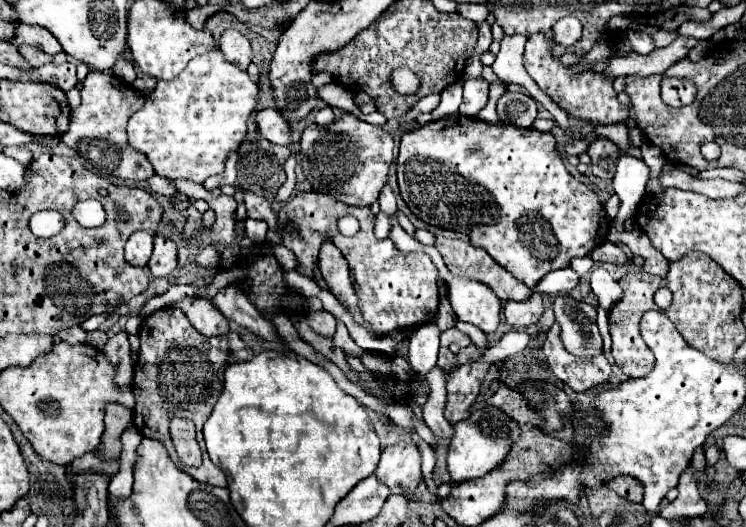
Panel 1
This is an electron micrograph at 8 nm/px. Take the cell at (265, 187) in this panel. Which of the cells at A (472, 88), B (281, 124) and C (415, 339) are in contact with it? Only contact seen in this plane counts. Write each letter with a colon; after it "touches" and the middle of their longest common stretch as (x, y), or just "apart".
A: apart
B: touches (263, 137)
C: apart

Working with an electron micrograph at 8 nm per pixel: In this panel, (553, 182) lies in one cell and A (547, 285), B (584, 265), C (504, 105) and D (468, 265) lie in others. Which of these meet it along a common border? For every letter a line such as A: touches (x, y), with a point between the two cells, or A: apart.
A: touches (549, 273)
B: touches (577, 257)
C: touches (519, 126)
D: touches (499, 265)

